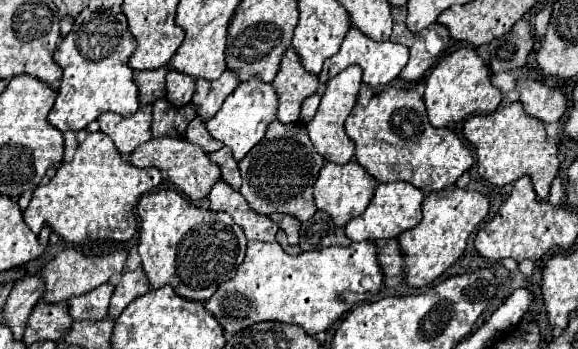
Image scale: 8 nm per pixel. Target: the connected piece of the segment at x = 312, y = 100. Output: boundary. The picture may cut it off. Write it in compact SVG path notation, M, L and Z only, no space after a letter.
M313 94L303 102L303 108L301 108L301 122L303 124L313 120L313 116L317 112L317 106L319 106L319 100L321 100L321 94Z

